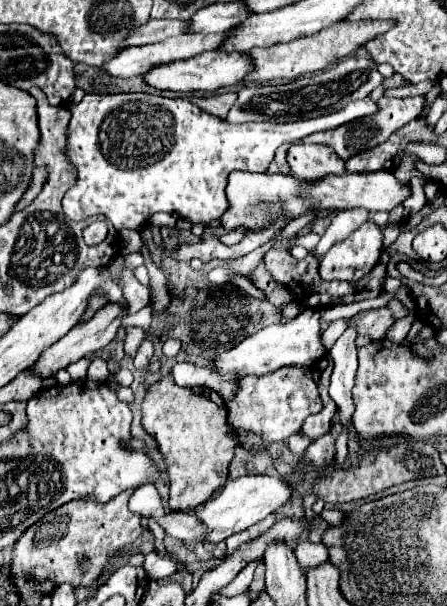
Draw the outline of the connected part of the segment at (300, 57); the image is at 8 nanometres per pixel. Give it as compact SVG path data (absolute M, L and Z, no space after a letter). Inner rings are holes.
M361 20L361 22L339 22L331 28L323 28L323 32L307 38L297 38L283 44L273 44L271 48L253 48L249 54L255 60L255 70L245 78L253 82L269 82L269 80L295 80L297 76L311 74L317 70L325 70L337 60L353 54L357 48L365 46L367 40L379 36L379 32L387 32L393 28L395 20Z

